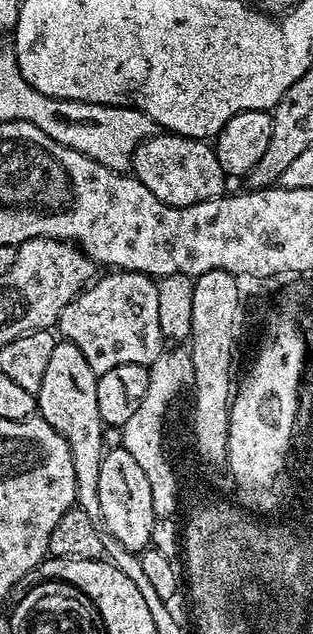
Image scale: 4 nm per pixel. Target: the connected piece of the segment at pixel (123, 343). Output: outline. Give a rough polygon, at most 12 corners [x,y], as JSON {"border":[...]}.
{"border":[[106,273],[56,330],[97,375],[164,349],[158,282]]}

